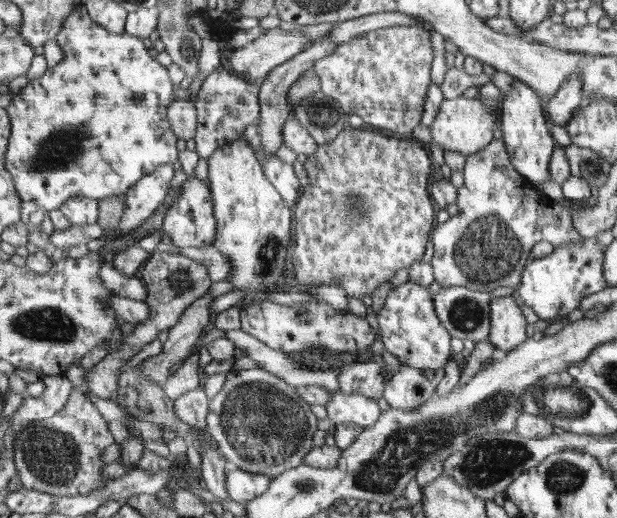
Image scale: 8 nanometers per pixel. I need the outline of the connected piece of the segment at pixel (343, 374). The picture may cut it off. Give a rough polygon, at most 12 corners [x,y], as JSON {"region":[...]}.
{"region":[[375,362],[346,364],[341,391],[382,399],[393,373]]}

